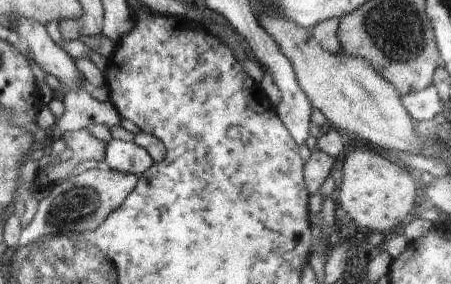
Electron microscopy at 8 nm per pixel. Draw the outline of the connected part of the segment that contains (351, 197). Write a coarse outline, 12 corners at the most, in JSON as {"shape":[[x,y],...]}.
{"shape":[[360,146],[342,165],[339,202],[356,226],[391,235],[420,184]]}

